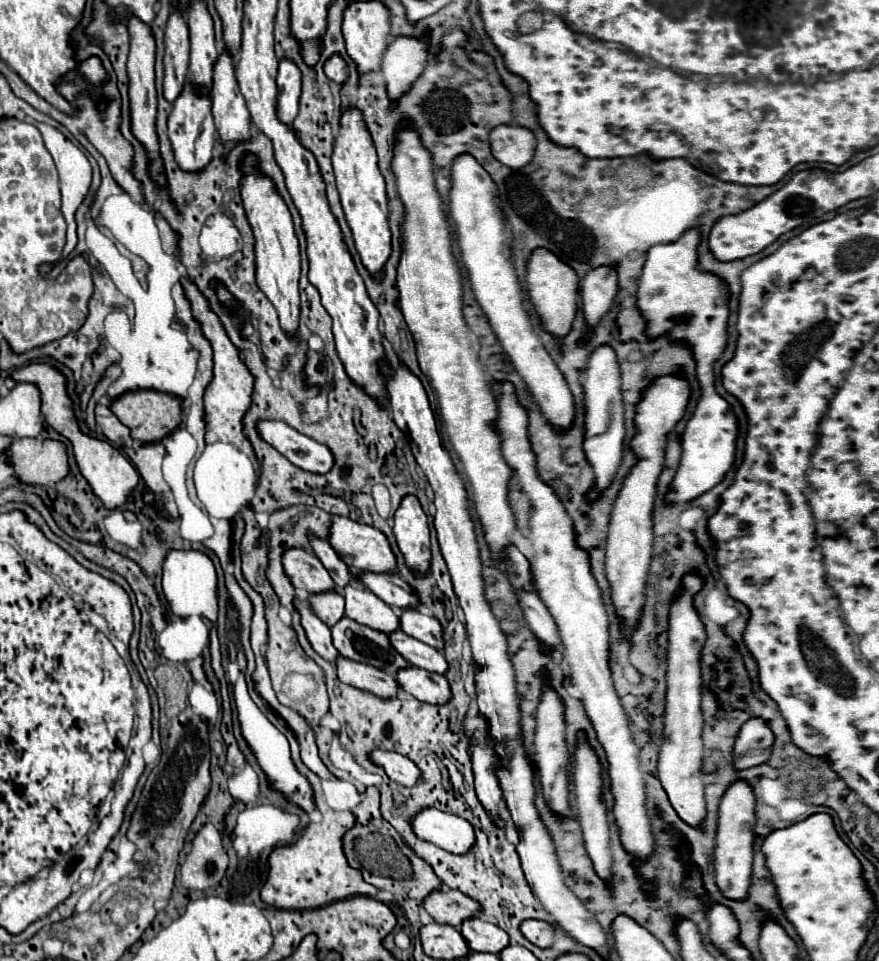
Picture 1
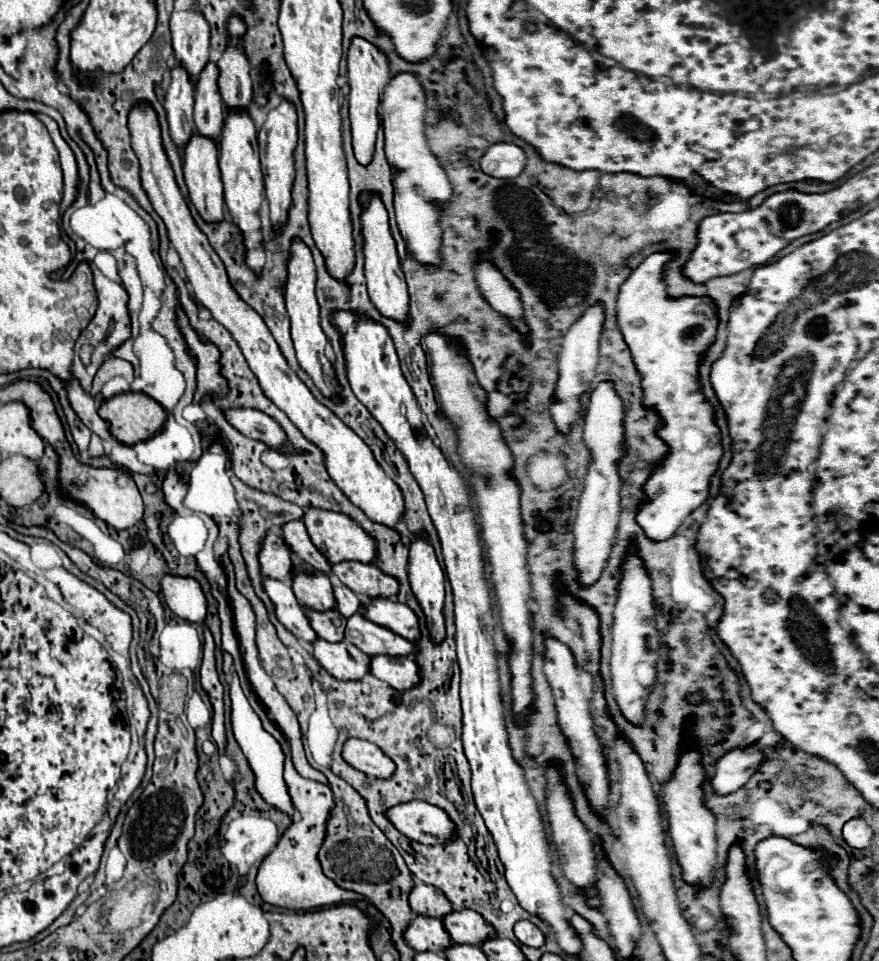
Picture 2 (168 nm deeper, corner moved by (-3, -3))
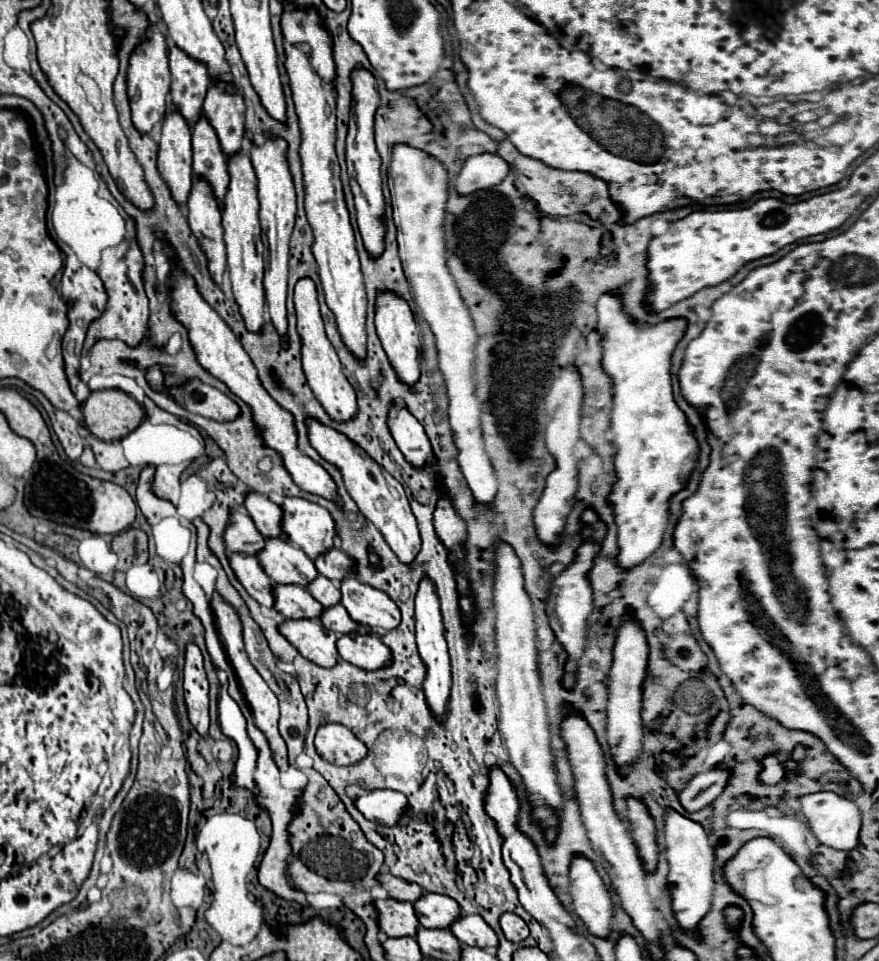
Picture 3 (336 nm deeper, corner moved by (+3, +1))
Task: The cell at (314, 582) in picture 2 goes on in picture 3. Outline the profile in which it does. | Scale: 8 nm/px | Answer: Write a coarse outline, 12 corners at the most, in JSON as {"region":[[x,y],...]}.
{"region":[[285,536],[265,538],[255,554],[275,584],[307,586],[313,560]]}

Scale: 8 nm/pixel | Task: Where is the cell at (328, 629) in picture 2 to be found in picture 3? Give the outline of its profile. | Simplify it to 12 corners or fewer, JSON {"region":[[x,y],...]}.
{"region":[[275,584],[283,618],[319,618],[323,606],[297,584]]}

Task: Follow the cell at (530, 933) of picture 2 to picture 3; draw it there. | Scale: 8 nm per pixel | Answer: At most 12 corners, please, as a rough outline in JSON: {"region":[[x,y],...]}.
{"region":[[513,912],[499,918],[505,938],[521,942],[529,936],[527,924]]}

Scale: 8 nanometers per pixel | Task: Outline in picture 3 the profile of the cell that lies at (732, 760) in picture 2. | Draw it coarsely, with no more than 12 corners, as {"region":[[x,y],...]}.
{"region":[[721,768],[693,776],[679,792],[687,812],[709,806],[727,786]]}

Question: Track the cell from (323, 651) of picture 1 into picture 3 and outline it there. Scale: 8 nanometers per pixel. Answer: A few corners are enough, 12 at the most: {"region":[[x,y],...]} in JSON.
{"region":[[225,552],[247,594],[273,608],[273,582],[255,556]]}

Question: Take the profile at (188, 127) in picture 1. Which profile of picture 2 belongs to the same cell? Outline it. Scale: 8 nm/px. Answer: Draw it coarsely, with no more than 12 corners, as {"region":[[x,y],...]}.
{"region":[[191,134],[183,148],[189,198],[207,222],[223,220],[215,140]]}

